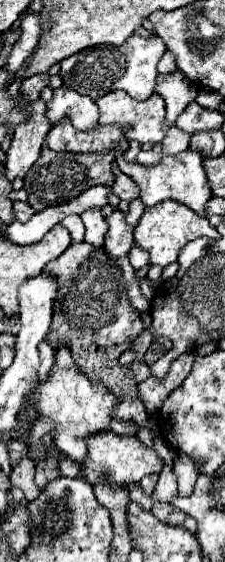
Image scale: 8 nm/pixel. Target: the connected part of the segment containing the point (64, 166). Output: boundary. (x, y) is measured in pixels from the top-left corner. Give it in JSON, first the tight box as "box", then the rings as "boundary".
{"box":[25,147,115,211],"boundary":[[[43,147],[41,157],[37,163],[29,169],[25,175],[25,191],[29,193],[29,205],[35,211],[43,211],[53,205],[61,205],[65,201],[71,201],[79,197],[83,191],[95,185],[113,185],[115,175],[111,171],[111,165],[115,161],[115,151],[107,153],[57,153],[47,147]]]}

